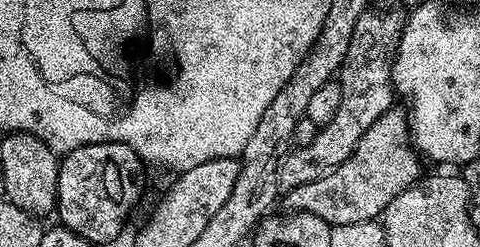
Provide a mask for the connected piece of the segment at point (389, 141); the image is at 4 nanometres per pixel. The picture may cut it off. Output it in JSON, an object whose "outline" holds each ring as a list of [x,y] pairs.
{"outline":[[[394,108],[379,116],[379,120],[367,128],[355,152],[351,152],[351,156],[343,160],[339,168],[311,184],[303,184],[303,188],[284,191],[284,209],[319,216],[319,220],[327,220],[332,227],[380,219],[391,200],[395,200],[399,192],[415,185],[423,174],[422,159],[409,137],[409,119],[406,111],[400,109]]]}

